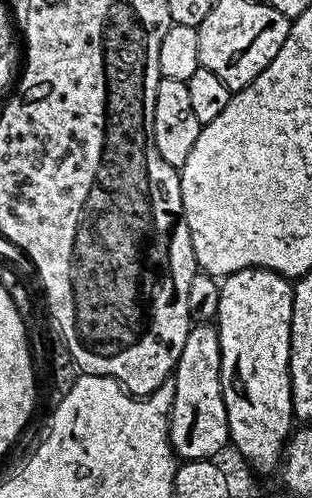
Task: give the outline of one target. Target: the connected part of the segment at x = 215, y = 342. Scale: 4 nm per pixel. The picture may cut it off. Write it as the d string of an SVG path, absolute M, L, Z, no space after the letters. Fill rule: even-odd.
M192 323L189 334L185 338L185 347L181 350L181 358L177 358L177 366L173 373L173 406L167 418L167 433L171 439L171 450L180 461L210 460L218 457L223 447L228 447L231 435L225 410L225 398L221 394L221 338L218 327L214 323Z

